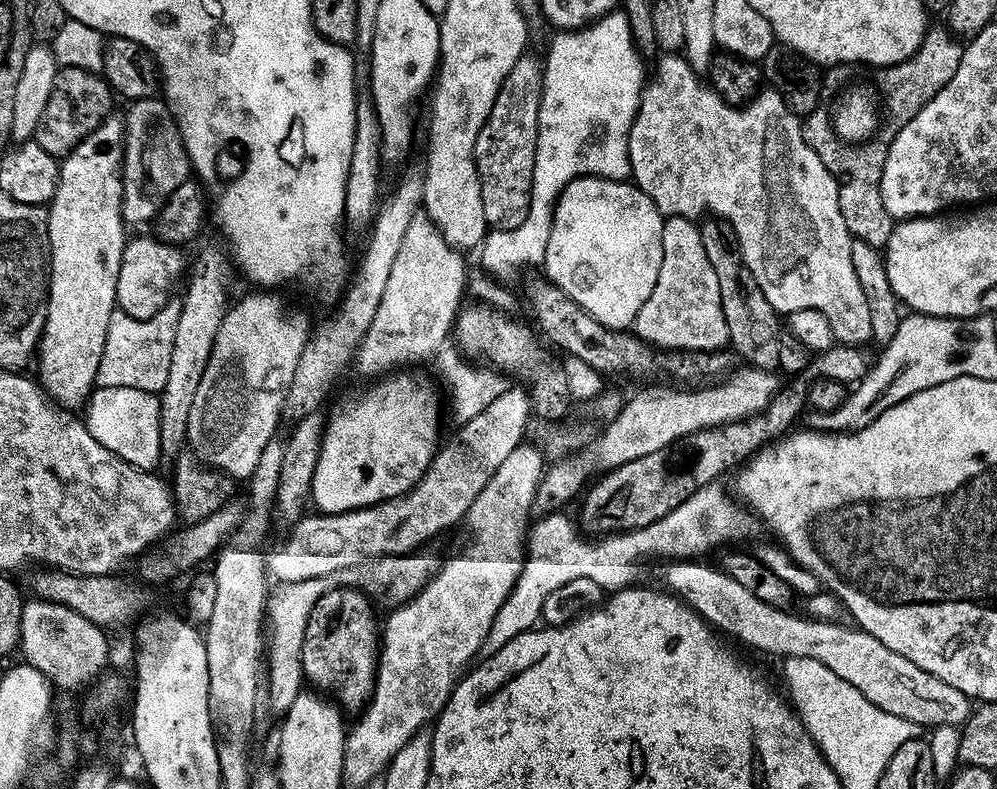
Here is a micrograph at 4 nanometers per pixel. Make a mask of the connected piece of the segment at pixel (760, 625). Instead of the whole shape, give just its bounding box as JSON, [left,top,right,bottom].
[663,558,974,730]

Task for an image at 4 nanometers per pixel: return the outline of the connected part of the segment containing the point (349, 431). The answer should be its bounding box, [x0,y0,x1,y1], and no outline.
[310,370,440,513]

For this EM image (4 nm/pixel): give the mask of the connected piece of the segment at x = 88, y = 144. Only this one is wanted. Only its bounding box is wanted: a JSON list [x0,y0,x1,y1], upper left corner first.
[38,114,126,410]

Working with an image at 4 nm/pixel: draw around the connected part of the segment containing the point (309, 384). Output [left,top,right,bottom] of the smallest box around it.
[283,167,424,424]

